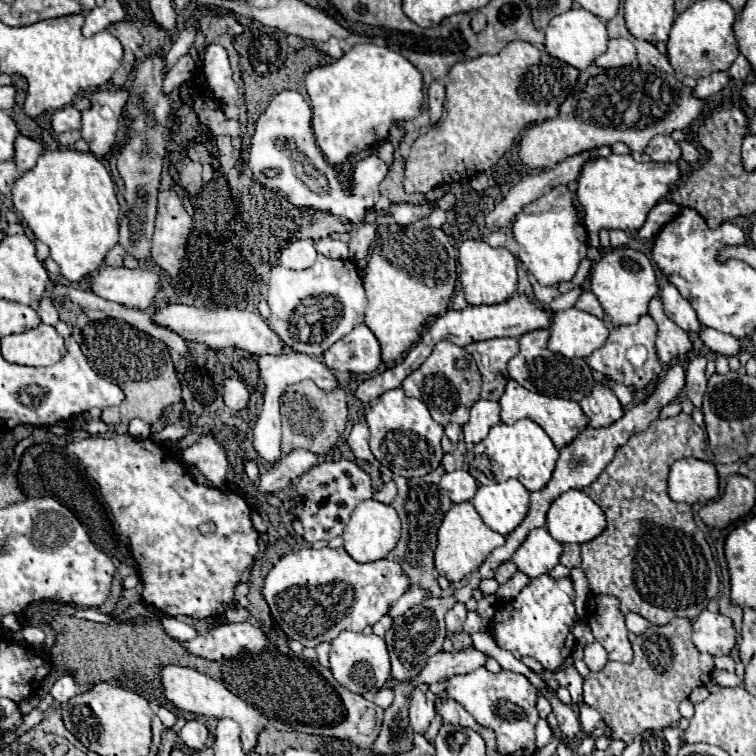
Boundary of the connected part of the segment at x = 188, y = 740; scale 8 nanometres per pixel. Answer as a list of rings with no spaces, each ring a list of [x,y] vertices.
[[[189,720],[183,730],[179,732],[179,738],[187,744],[187,748],[191,750],[203,750],[207,746],[207,736],[209,736],[209,730],[205,724],[197,722],[197,720]]]

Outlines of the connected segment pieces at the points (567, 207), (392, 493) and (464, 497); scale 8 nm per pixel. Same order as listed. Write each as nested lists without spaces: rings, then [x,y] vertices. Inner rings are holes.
[[[557,186],[549,194],[537,198],[533,204],[527,204],[513,222],[513,236],[519,244],[519,260],[541,286],[555,286],[571,280],[587,252],[587,232],[583,224],[579,224],[573,208],[573,196],[567,186]]]
[[[389,480],[373,498],[377,500],[377,502],[383,502],[383,504],[391,504],[393,500],[395,500],[395,496],[397,496],[397,486],[395,486],[395,482],[393,480]]]
[[[453,470],[441,476],[441,488],[445,488],[449,498],[455,504],[459,504],[459,502],[471,500],[479,486],[477,486],[477,480],[467,470]]]

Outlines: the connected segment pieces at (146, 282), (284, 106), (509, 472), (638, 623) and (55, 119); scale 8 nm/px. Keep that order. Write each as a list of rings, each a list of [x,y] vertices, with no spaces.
[[[101,266],[89,276],[89,288],[95,296],[129,308],[147,310],[157,294],[159,276],[149,268],[111,268]]]
[[[279,92],[271,98],[269,106],[265,112],[257,118],[255,122],[255,134],[251,138],[251,150],[249,150],[249,168],[265,188],[281,192],[281,196],[295,204],[295,206],[305,206],[305,208],[315,208],[315,210],[327,210],[341,220],[351,220],[351,222],[361,222],[365,212],[375,206],[379,200],[379,184],[385,178],[389,166],[379,160],[377,156],[369,154],[361,158],[357,164],[347,164],[347,166],[333,166],[325,160],[323,152],[319,150],[315,142],[315,134],[311,130],[311,106],[309,102],[299,94],[299,92]]]
[[[525,418],[525,420],[515,422],[513,426],[507,426],[507,424],[493,426],[489,436],[483,440],[483,444],[473,446],[467,458],[469,458],[467,462],[469,472],[481,484],[485,484],[489,476],[493,476],[493,480],[497,482],[503,482],[507,478],[517,478],[529,492],[537,492],[537,490],[543,490],[547,482],[551,480],[551,474],[555,470],[555,460],[559,458],[559,450],[555,448],[547,432],[537,422]]]
[[[629,612],[629,614],[625,616],[625,622],[627,622],[629,632],[633,632],[633,634],[641,634],[641,632],[649,626],[649,622],[647,622],[643,616],[635,614],[635,612]]]
[[[69,104],[69,106],[53,112],[53,116],[51,116],[51,126],[53,126],[55,134],[81,128],[81,114],[79,114],[79,110],[75,110],[75,108]]]

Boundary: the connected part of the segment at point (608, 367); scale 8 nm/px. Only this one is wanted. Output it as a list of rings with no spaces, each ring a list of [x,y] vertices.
[[[641,316],[637,324],[631,326],[619,326],[613,328],[605,346],[601,346],[599,350],[595,350],[589,356],[589,366],[599,372],[609,376],[615,382],[621,382],[633,390],[639,388],[647,388],[661,372],[663,366],[655,354],[655,334],[657,334],[657,324],[653,322],[651,316]]]

